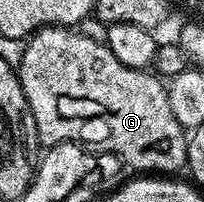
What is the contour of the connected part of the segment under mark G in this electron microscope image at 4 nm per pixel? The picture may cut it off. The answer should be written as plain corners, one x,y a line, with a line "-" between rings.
43,26
26,39
27,47
25,48
25,54
21,59
17,73
21,88
25,92
25,100
33,112
35,130
39,133
40,143
44,147
50,148
59,145
61,142
78,142
99,152
115,154
119,157
119,161
123,163
124,167
131,169
132,166
135,172
146,172
151,176
171,176
176,173
174,170
182,171
187,164
188,131
173,116
166,85
154,73
147,70
134,70
125,64
121,64
121,60
117,60
117,56
113,56
113,52
107,47
106,41
99,39
98,42
97,39
90,38
87,34
78,34
79,32
78,29
65,26

